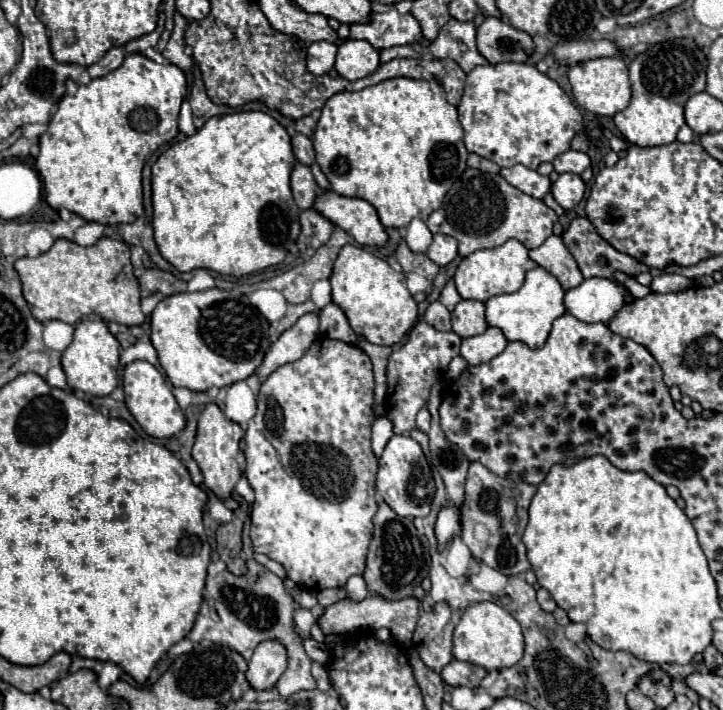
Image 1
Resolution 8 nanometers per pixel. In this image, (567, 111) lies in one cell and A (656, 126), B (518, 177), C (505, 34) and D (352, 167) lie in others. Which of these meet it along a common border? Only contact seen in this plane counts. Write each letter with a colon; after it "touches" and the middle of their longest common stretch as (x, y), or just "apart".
A: apart
B: touches (520, 163)
C: touches (507, 62)
D: touches (463, 130)

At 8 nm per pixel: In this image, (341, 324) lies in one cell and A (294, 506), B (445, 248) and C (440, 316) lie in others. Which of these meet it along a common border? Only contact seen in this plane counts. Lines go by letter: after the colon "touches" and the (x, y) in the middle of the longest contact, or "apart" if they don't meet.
A: touches (340, 341)
B: apart
C: apart

